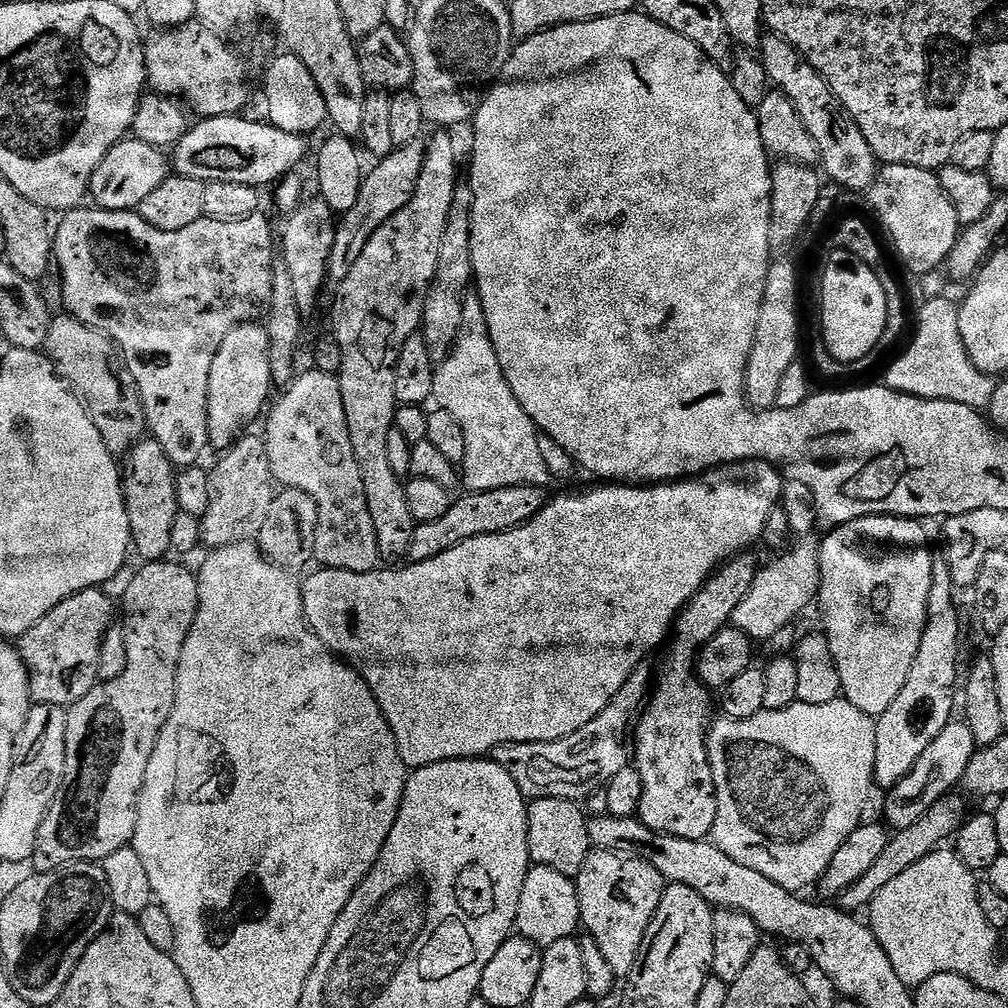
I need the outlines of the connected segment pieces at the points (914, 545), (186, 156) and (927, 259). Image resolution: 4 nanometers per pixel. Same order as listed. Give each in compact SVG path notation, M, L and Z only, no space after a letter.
M864 516L849 524L833 527L832 532L824 541L819 541L820 549L820 594L818 608L824 611L823 635L830 642L830 654L834 654L834 662L838 666L840 675L840 690L843 699L849 700L852 705L873 718L878 718L890 708L891 702L901 693L906 682L906 674L913 665L914 655L918 652L918 642L922 642L922 630L926 626L928 613L928 599L930 598L930 578L932 577L933 553L924 549L924 528L919 519L905 518L903 516Z
M240 114L209 116L196 122L200 124L193 123L188 133L171 149L170 164L175 175L198 178L205 182L238 182L242 186L264 190L267 184L275 185L284 179L289 170L296 170L303 162L304 155L308 152L308 140L303 135L287 133L286 130L278 129L269 122L259 124L256 120L243 120L244 118Z
M885 164L877 171L876 181L868 189L866 199L872 203L872 208L880 219L879 227L888 231L901 262L910 271L918 274L935 272L947 261L950 250L954 250L960 236L962 225L958 214L954 214L954 206L950 206L950 198L946 198L940 177L935 171Z

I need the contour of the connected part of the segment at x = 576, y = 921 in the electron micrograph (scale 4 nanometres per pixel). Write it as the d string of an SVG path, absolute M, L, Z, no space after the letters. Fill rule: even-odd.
M541 864L529 867L526 882L522 882L522 898L518 898L515 931L541 949L549 948L562 938L573 938L581 927L576 881L558 874Z

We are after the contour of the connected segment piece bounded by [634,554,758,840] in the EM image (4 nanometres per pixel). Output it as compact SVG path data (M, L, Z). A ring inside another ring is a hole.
M741 554L727 561L680 611L670 636L670 643L667 645L669 648L664 656L664 665L661 666L660 672L658 668L658 675L650 692L650 703L635 721L634 766L642 778L642 802L638 818L651 832L661 832L687 840L708 840L712 834L714 818L718 818L718 794L714 770L708 757L708 729L714 720L714 696L696 675L696 657L704 644L714 638L714 634L732 624L732 615L734 610L738 610L738 602L746 598L758 571L755 558L748 555L752 554Z

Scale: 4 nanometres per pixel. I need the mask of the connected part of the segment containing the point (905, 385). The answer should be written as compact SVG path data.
M947 295L925 299L916 320L916 337L912 345L893 362L883 383L895 392L905 392L923 400L949 400L977 410L992 407L992 395L997 381L991 375L974 366L968 357L966 346L958 326L960 310L957 301L947 300Z

